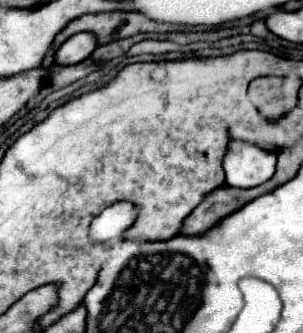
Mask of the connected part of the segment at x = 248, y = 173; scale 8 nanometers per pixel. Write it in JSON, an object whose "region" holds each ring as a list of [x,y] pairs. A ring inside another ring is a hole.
{"region":[[[230,141],[226,155],[224,155],[224,171],[226,171],[226,185],[230,187],[256,187],[268,181],[274,175],[276,155],[260,149],[248,141]]]}

